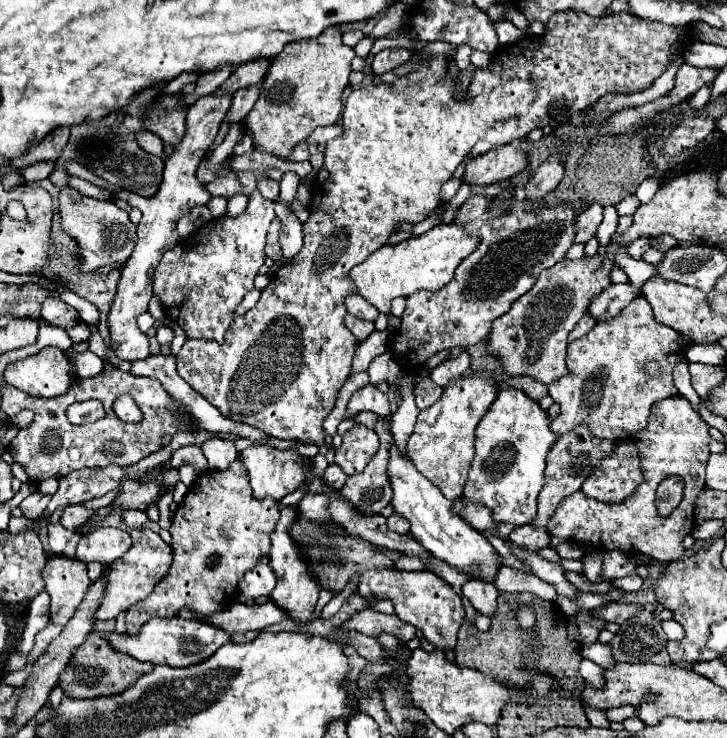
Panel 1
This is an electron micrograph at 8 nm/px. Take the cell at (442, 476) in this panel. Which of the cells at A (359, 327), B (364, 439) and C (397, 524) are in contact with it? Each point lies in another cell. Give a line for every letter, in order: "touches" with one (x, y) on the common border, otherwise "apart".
A: apart
B: apart
C: apart

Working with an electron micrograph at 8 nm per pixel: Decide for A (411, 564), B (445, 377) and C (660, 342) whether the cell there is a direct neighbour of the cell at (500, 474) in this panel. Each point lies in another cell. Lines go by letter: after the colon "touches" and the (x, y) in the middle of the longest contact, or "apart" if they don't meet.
A: apart
B: apart
C: touches (550, 430)

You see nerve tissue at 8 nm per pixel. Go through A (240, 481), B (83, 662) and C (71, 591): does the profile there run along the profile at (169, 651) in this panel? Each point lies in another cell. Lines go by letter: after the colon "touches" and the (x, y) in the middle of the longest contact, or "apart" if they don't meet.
A: touches (148, 620)
B: touches (127, 654)
C: apart

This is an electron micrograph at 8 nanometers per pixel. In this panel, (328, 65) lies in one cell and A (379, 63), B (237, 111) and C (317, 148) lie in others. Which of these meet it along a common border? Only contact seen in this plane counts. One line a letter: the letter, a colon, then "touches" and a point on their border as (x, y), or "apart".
A: apart
B: touches (254, 104)
C: touches (317, 127)

